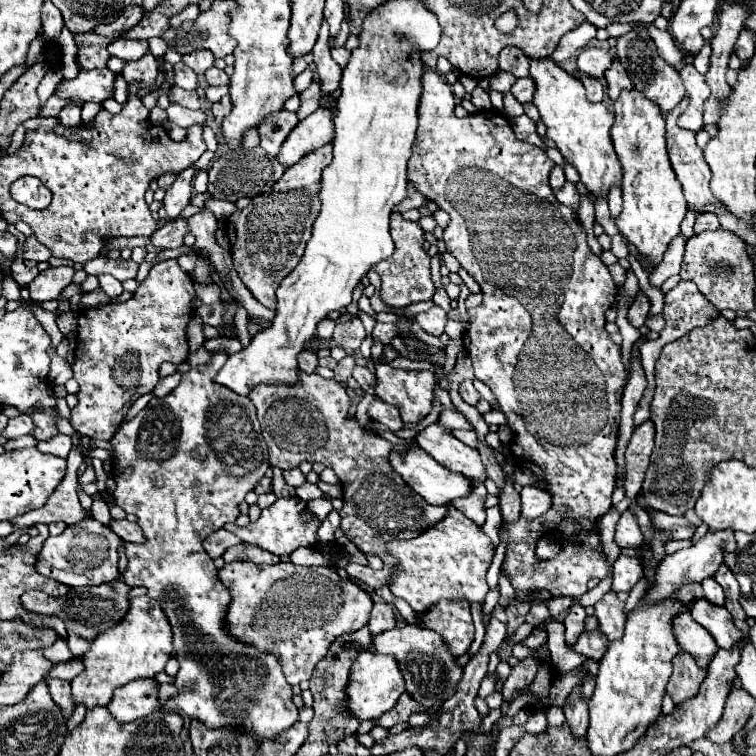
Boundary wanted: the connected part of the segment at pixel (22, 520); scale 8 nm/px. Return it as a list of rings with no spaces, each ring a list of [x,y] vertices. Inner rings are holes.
[[[79,439],[79,443],[71,447],[71,453],[67,457],[67,475],[63,483],[47,499],[45,507],[15,517],[13,519],[15,529],[31,527],[37,523],[53,523],[53,521],[63,521],[69,525],[69,523],[79,523],[81,519],[89,517],[83,513],[81,503],[77,499],[77,491],[75,491],[77,489],[77,469],[85,459],[83,453],[85,453],[85,447],[83,447],[83,441]]]

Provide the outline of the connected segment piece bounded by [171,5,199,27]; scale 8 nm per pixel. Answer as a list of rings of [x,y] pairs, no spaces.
[[[189,5],[183,13],[179,13],[179,15],[175,15],[173,19],[171,19],[171,27],[175,27],[175,23],[183,23],[183,21],[191,21],[191,19],[195,19],[199,15],[199,7],[197,5]]]

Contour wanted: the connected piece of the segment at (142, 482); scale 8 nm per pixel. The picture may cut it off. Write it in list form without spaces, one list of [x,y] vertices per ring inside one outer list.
[[[211,351],[211,359],[205,365],[195,365],[183,373],[181,383],[167,397],[151,399],[137,417],[119,427],[111,439],[115,451],[113,479],[117,483],[113,497],[125,513],[135,513],[139,517],[137,523],[147,539],[141,545],[125,545],[127,569],[121,573],[121,579],[129,587],[147,587],[147,595],[161,605],[173,629],[173,649],[175,659],[179,661],[175,687],[179,693],[169,697],[163,707],[197,719],[207,729],[237,727],[243,733],[251,733],[259,749],[265,737],[275,739],[297,723],[299,709],[293,703],[291,685],[283,675],[279,659],[229,633],[223,617],[227,617],[231,593],[221,583],[213,559],[203,549],[203,539],[209,533],[239,517],[239,503],[255,489],[269,469],[267,445],[261,437],[261,427],[249,397],[239,397],[213,381],[227,357],[227,351]]]

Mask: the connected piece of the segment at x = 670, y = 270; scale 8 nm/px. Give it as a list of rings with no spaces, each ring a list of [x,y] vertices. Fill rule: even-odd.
[[[679,233],[671,243],[671,247],[667,249],[669,253],[663,257],[663,261],[657,265],[657,269],[653,271],[653,275],[649,277],[651,285],[655,287],[661,287],[665,279],[669,279],[671,275],[677,275],[679,273],[679,267],[681,267],[681,251],[685,249],[685,241],[687,237],[683,233]]]

